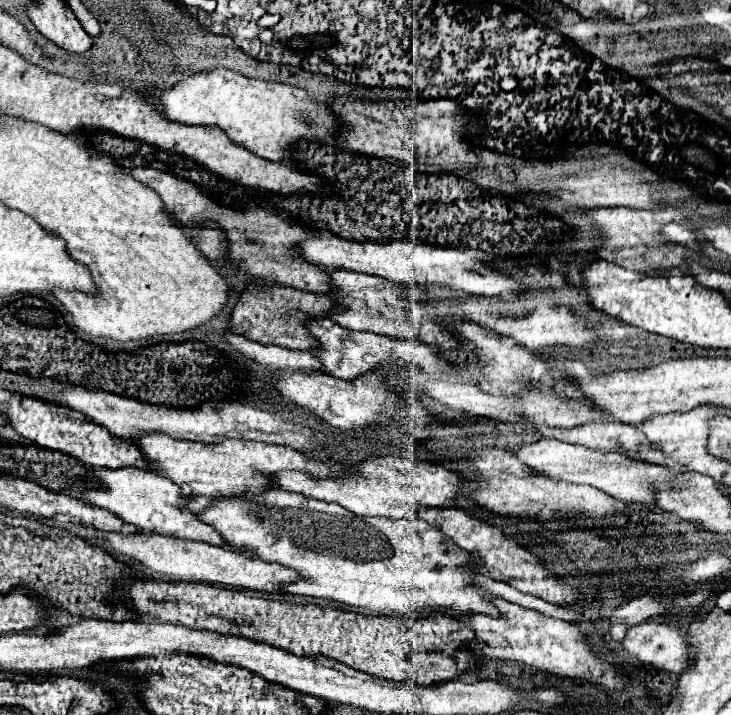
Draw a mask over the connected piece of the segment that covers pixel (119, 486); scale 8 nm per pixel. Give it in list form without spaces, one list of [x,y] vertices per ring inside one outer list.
[[[127,466],[123,470],[103,470],[103,468],[91,468],[91,470],[95,470],[95,478],[103,482],[103,490],[73,490],[73,494],[77,494],[83,502],[91,506],[99,506],[103,510],[111,510],[113,514],[119,514],[123,522],[129,522],[145,532],[171,534],[179,538],[201,540],[213,546],[229,548],[213,526],[203,524],[193,512],[185,508],[183,504],[185,496],[181,494],[179,486],[175,486],[169,478],[163,478],[157,472],[135,470],[133,466]]]

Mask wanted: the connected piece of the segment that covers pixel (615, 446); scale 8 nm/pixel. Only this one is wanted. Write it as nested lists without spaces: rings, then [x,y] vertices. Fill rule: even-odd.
[[[589,422],[571,430],[563,430],[563,440],[573,444],[585,444],[589,448],[599,448],[603,452],[619,452],[621,444],[631,452],[639,442],[647,438],[635,428],[621,422]]]

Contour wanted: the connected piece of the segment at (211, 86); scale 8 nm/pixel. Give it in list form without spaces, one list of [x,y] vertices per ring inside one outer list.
[[[227,68],[185,74],[173,88],[147,86],[143,92],[155,100],[159,112],[167,120],[195,126],[219,126],[235,144],[273,162],[289,158],[287,150],[299,138],[315,136],[327,140],[337,128],[337,118],[327,106],[309,98],[305,90],[291,84],[247,78]]]

